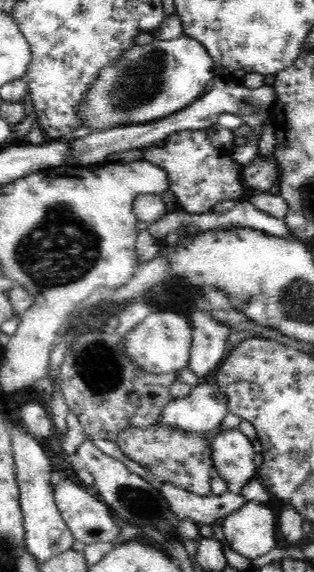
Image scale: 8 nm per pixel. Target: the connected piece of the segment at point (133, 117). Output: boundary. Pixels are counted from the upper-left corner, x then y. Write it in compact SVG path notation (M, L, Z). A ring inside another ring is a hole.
M186 33L171 40L134 44L114 66L106 66L98 72L82 102L76 104L76 113L84 123L83 132L102 132L121 124L150 122L178 112L204 95L206 84L216 75L213 67L214 59L206 47Z

